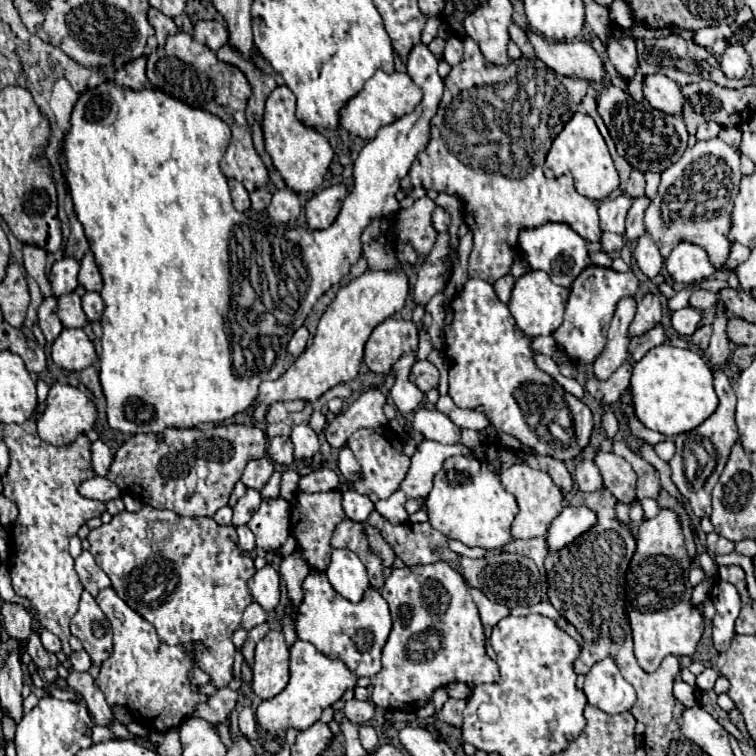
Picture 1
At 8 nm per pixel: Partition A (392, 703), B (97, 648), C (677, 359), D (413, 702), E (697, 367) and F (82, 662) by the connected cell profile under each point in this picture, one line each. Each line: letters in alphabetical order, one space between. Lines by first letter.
A D
B
C E
F

